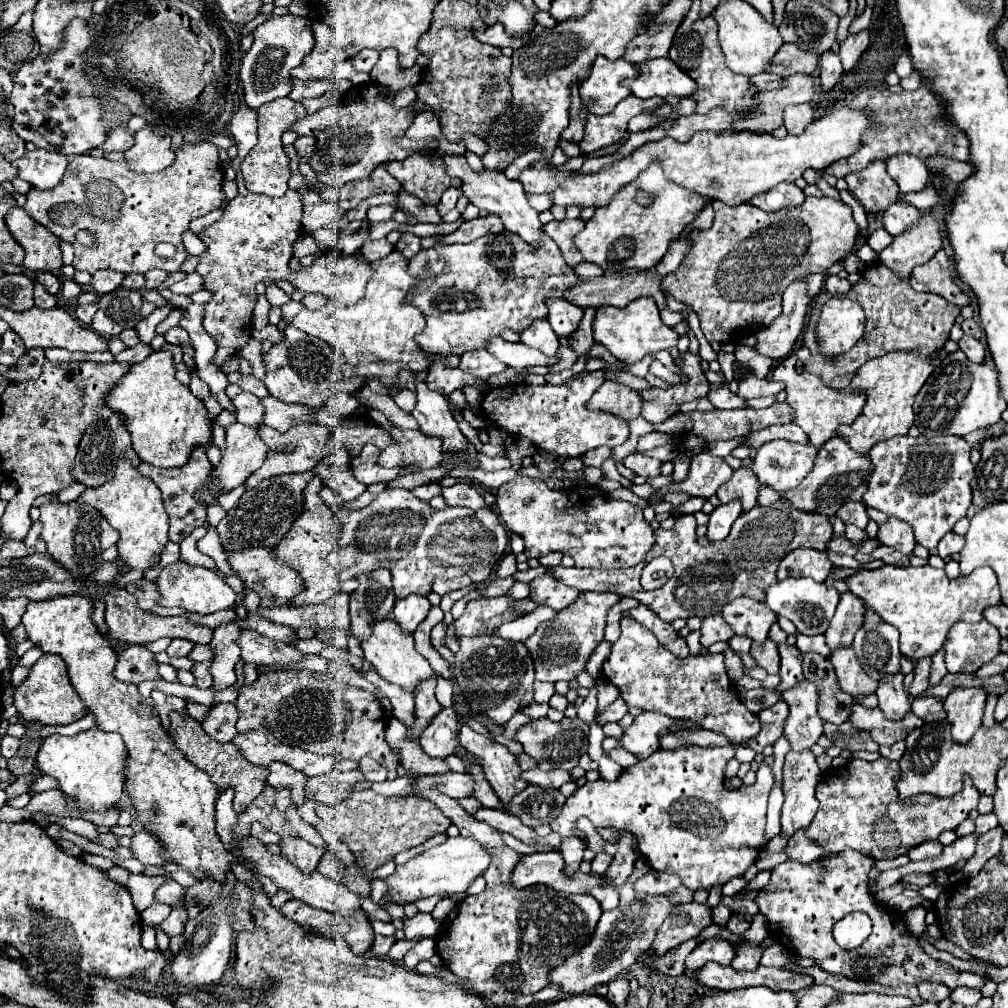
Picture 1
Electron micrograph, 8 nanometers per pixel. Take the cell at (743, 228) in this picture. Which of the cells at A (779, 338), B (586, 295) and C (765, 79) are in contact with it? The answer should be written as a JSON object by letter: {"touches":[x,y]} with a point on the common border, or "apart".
{"A":{"touches":[782,305]},"B":{"touches":[661,289]},"C":"apart"}

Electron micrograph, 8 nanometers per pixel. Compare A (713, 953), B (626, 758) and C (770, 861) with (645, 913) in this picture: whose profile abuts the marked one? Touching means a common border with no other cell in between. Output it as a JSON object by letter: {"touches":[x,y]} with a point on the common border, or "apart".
{"A":"apart","B":"apart","C":"apart"}

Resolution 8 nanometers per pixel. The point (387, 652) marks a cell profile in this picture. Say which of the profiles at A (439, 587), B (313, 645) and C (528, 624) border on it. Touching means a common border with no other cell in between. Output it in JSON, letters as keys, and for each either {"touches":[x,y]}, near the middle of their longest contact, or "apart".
{"A":"apart","B":"apart","C":"apart"}

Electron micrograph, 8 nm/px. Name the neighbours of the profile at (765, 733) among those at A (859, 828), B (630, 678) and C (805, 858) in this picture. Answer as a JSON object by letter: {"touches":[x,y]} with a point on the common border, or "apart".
{"A":"apart","B":{"touches":[758,730]},"C":"apart"}

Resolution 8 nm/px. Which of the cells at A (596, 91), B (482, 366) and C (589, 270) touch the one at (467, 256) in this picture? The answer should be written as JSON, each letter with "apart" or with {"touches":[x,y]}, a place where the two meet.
{"A":"apart","B":{"touches":[473,349]},"C":{"touches":[576,274]}}

